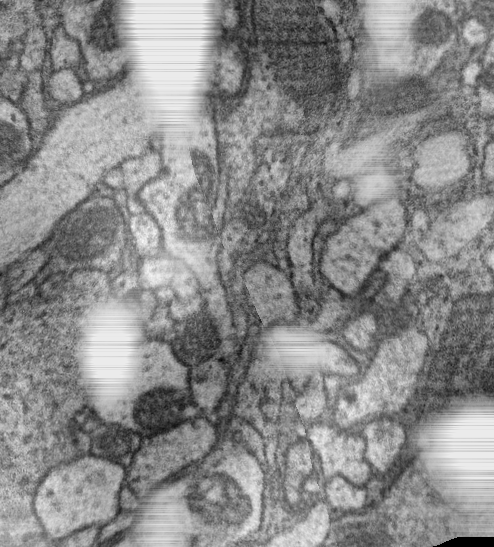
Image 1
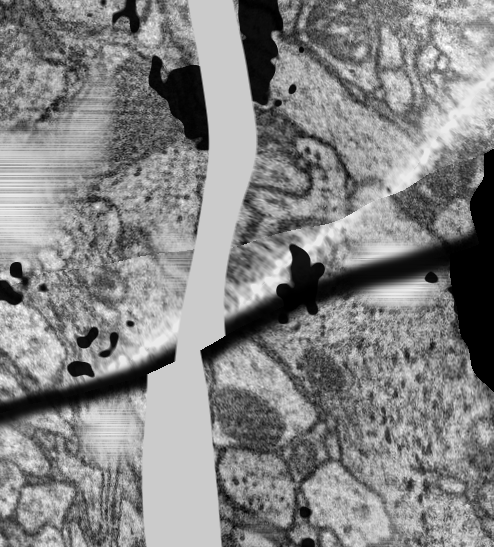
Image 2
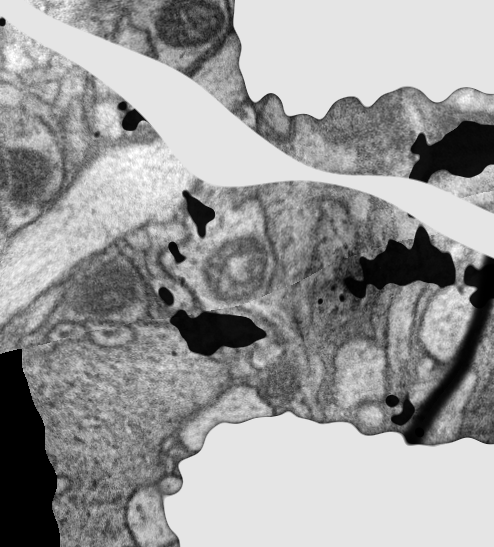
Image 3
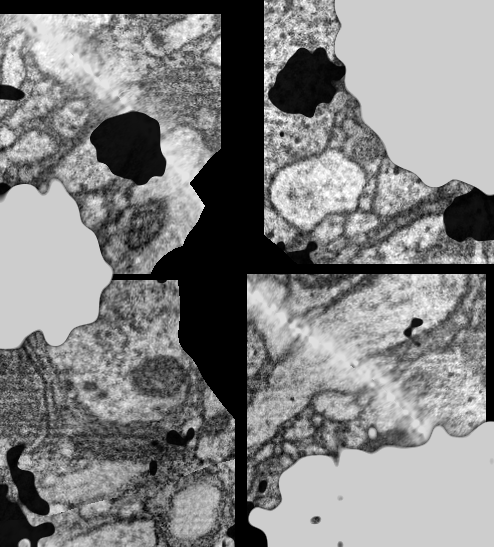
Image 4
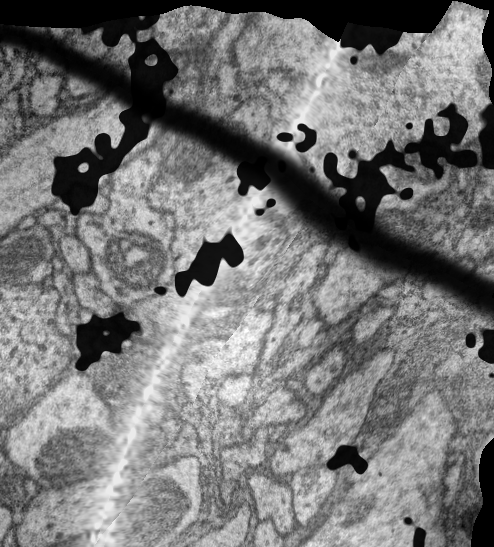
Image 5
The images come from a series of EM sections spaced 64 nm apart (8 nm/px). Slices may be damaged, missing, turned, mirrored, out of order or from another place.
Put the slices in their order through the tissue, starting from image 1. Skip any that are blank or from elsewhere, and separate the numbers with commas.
1, 3, 5, 2, 4

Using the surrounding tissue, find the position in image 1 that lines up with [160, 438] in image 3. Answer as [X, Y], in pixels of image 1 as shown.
[75, 411]

